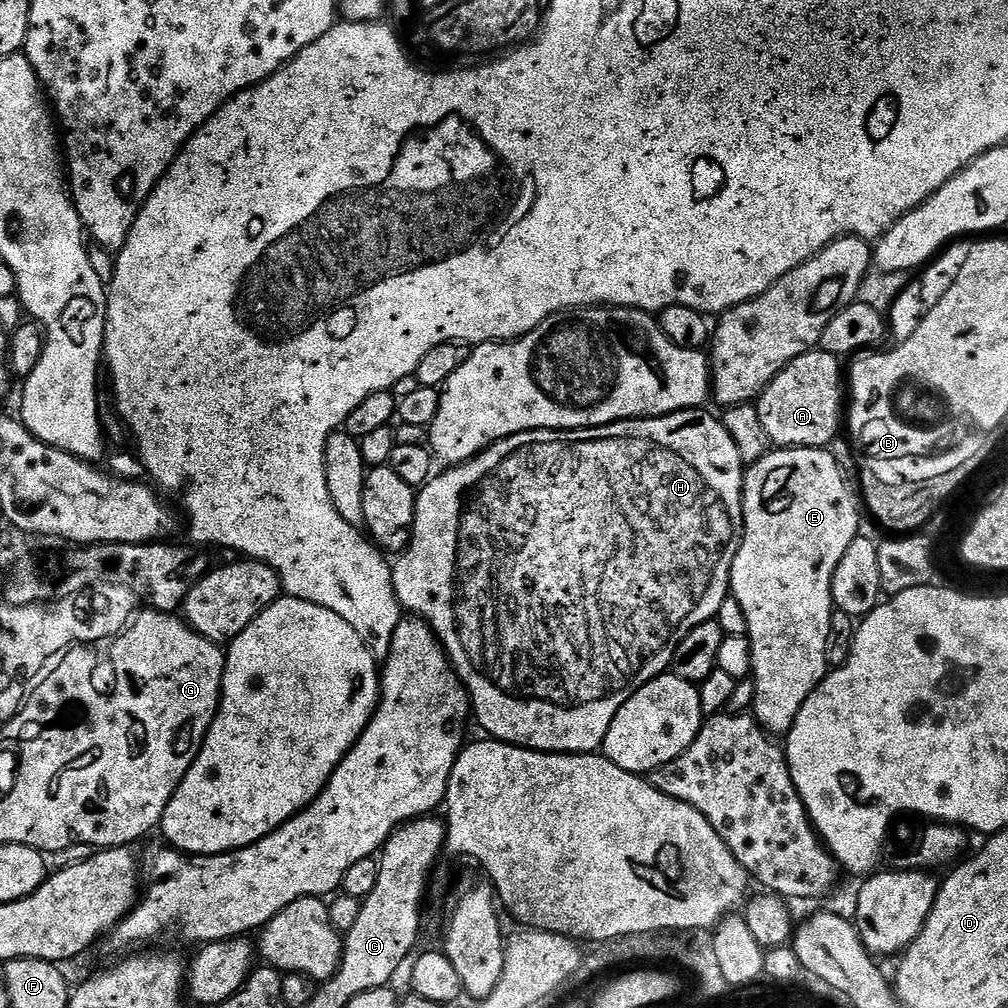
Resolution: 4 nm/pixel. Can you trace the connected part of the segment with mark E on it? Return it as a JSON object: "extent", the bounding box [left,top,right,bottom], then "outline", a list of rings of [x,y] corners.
{"extent":[730,448,861,737],"outline":[[[776,448],[769,450],[761,460],[751,465],[744,473],[744,539],[741,540],[740,549],[734,558],[730,592],[741,603],[741,608],[745,612],[748,623],[746,636],[752,642],[750,653],[751,678],[756,684],[754,715],[756,721],[773,737],[783,737],[792,729],[794,718],[798,718],[798,710],[802,710],[806,698],[810,698],[812,691],[822,683],[830,671],[826,658],[826,642],[830,638],[830,622],[834,611],[832,579],[834,578],[834,570],[838,570],[838,562],[842,562],[842,554],[846,554],[850,542],[854,542],[854,538],[861,535],[859,507],[861,508],[858,497],[850,494],[845,487],[845,481],[842,479],[838,463],[828,450],[822,448]]]}

